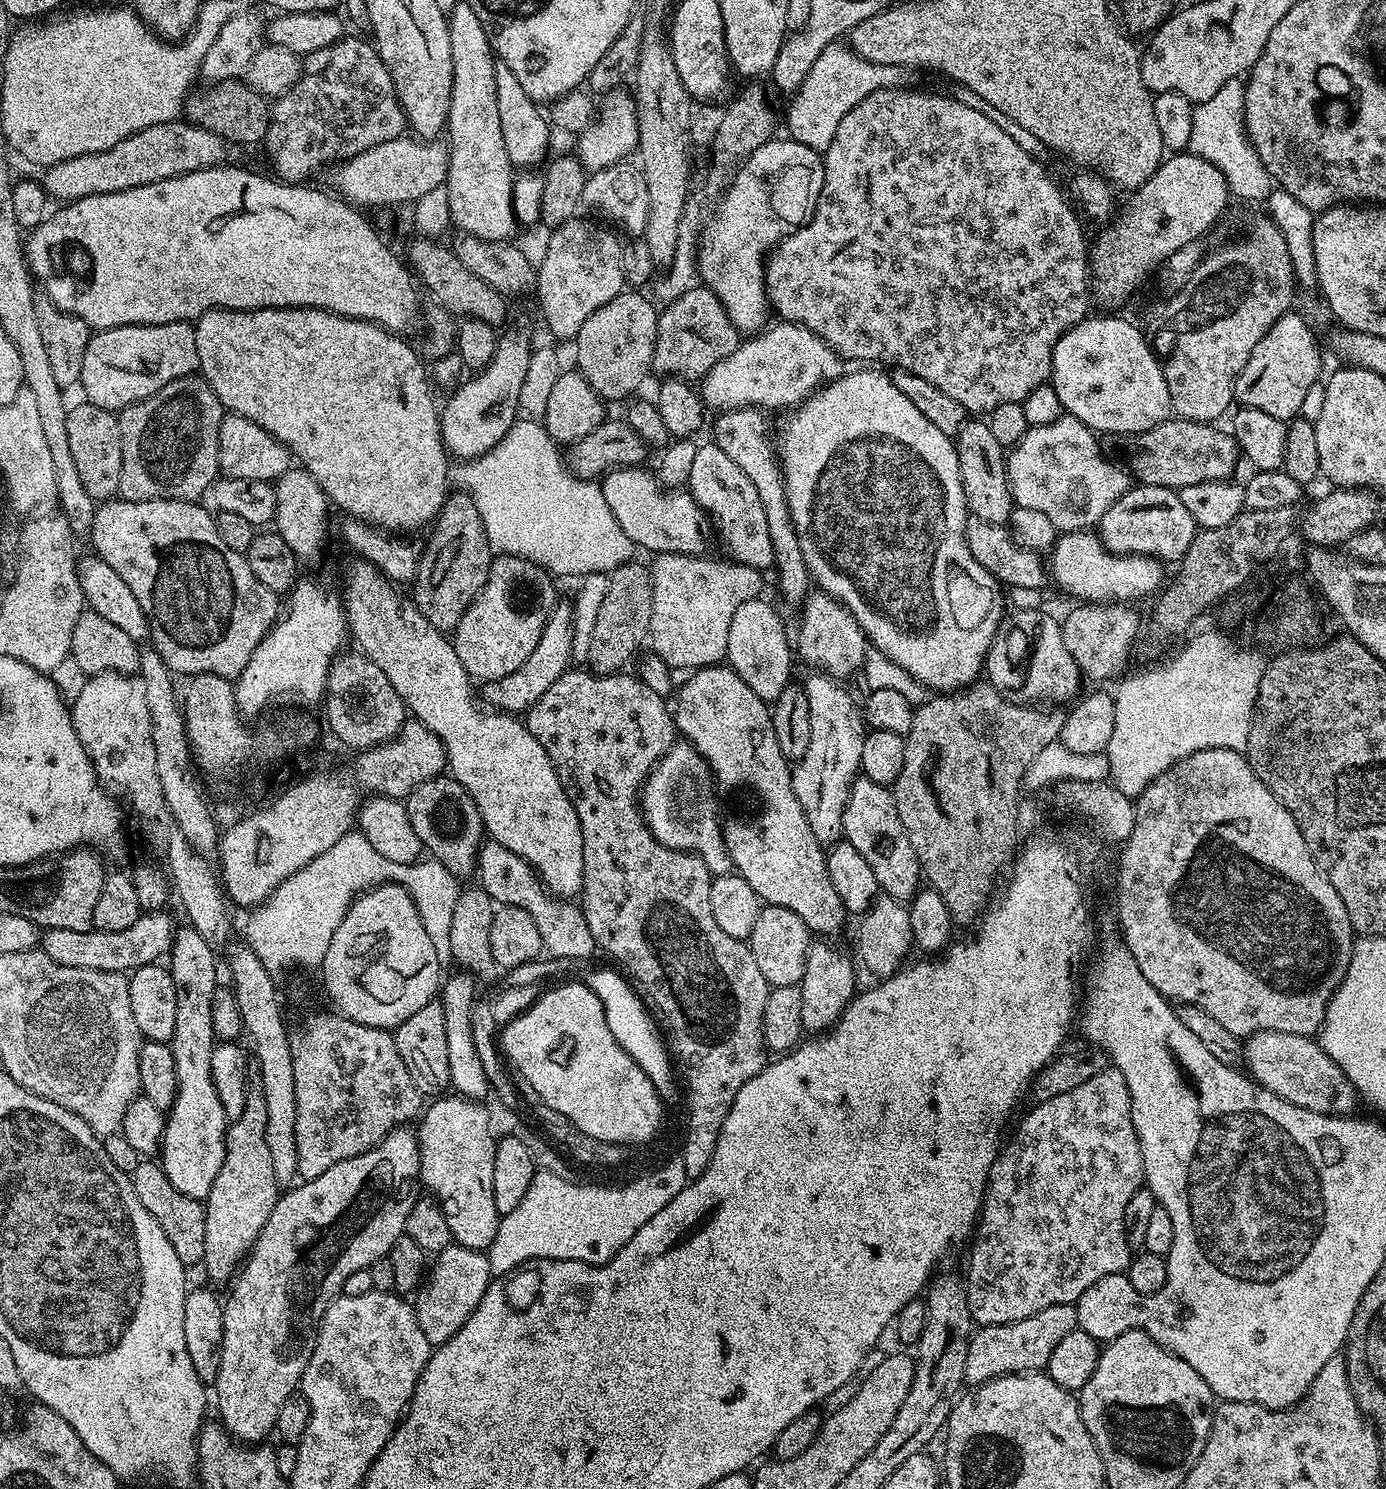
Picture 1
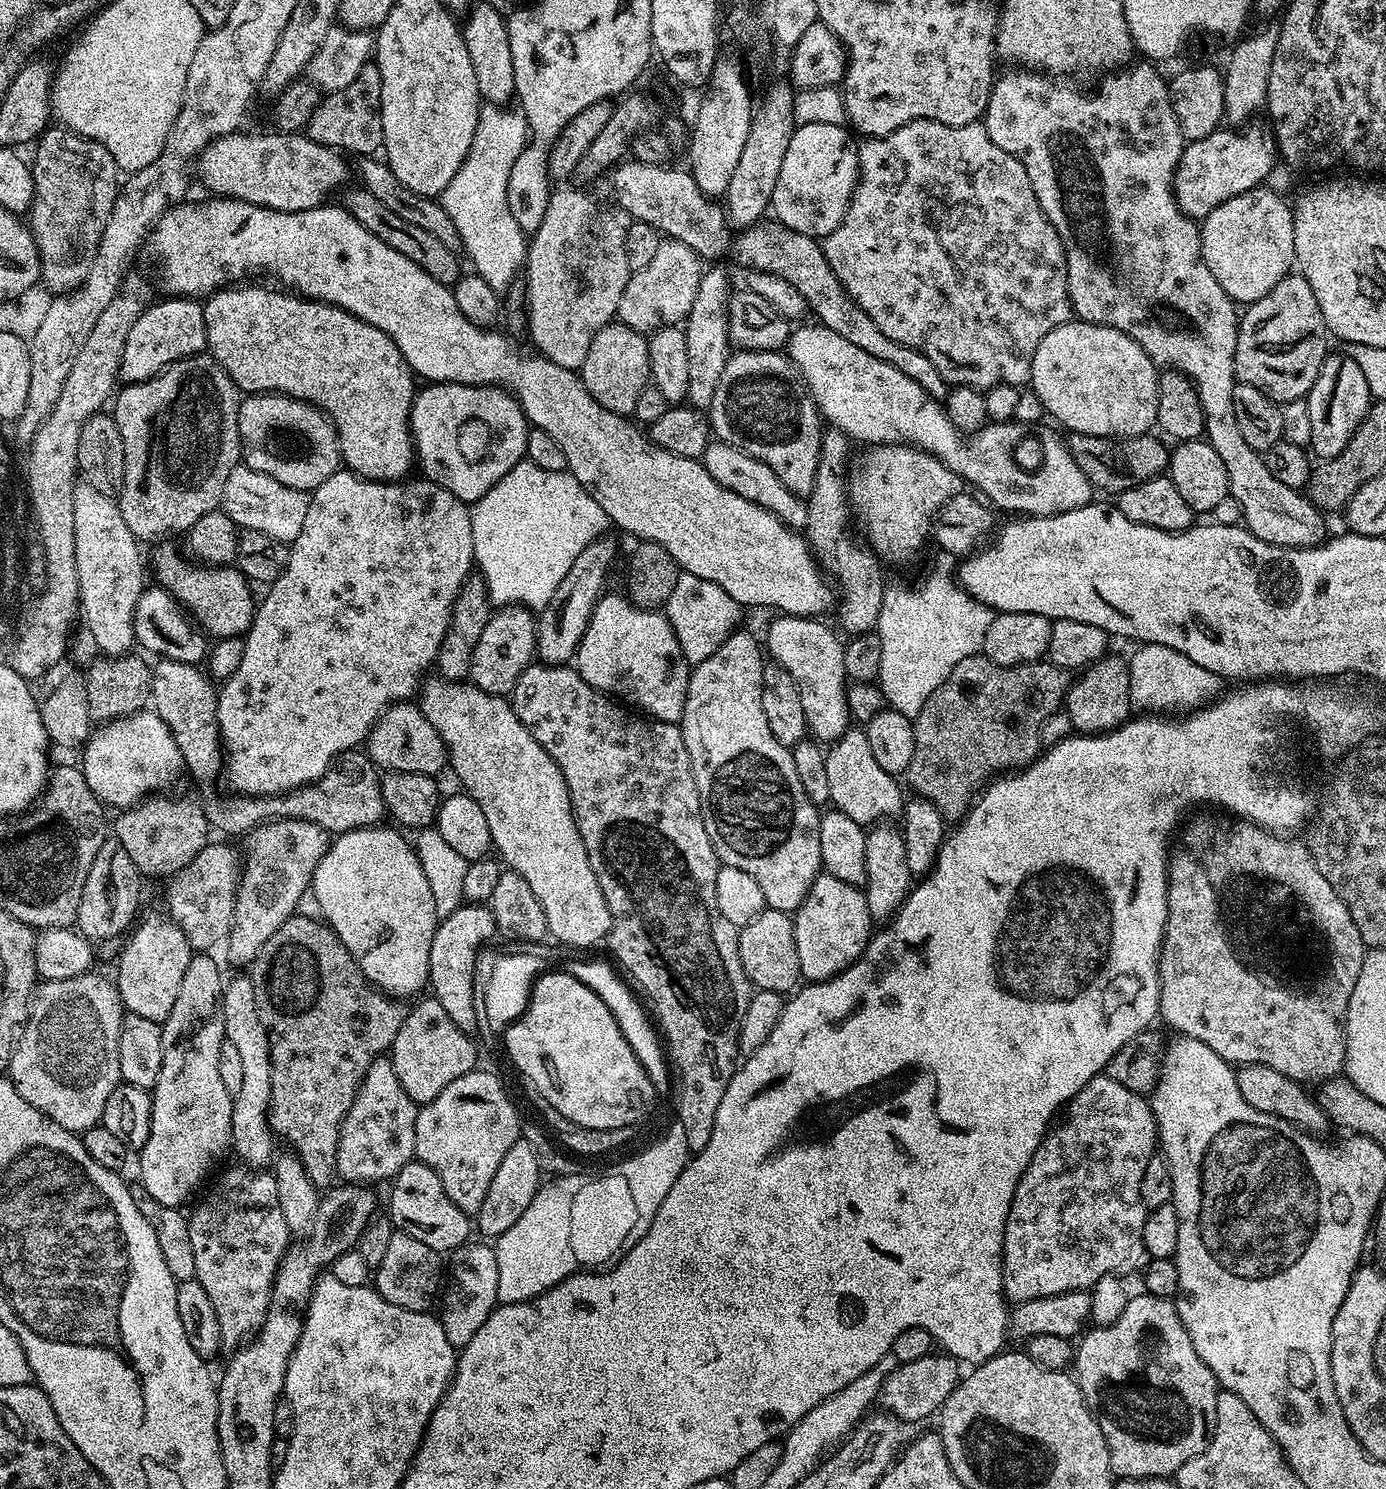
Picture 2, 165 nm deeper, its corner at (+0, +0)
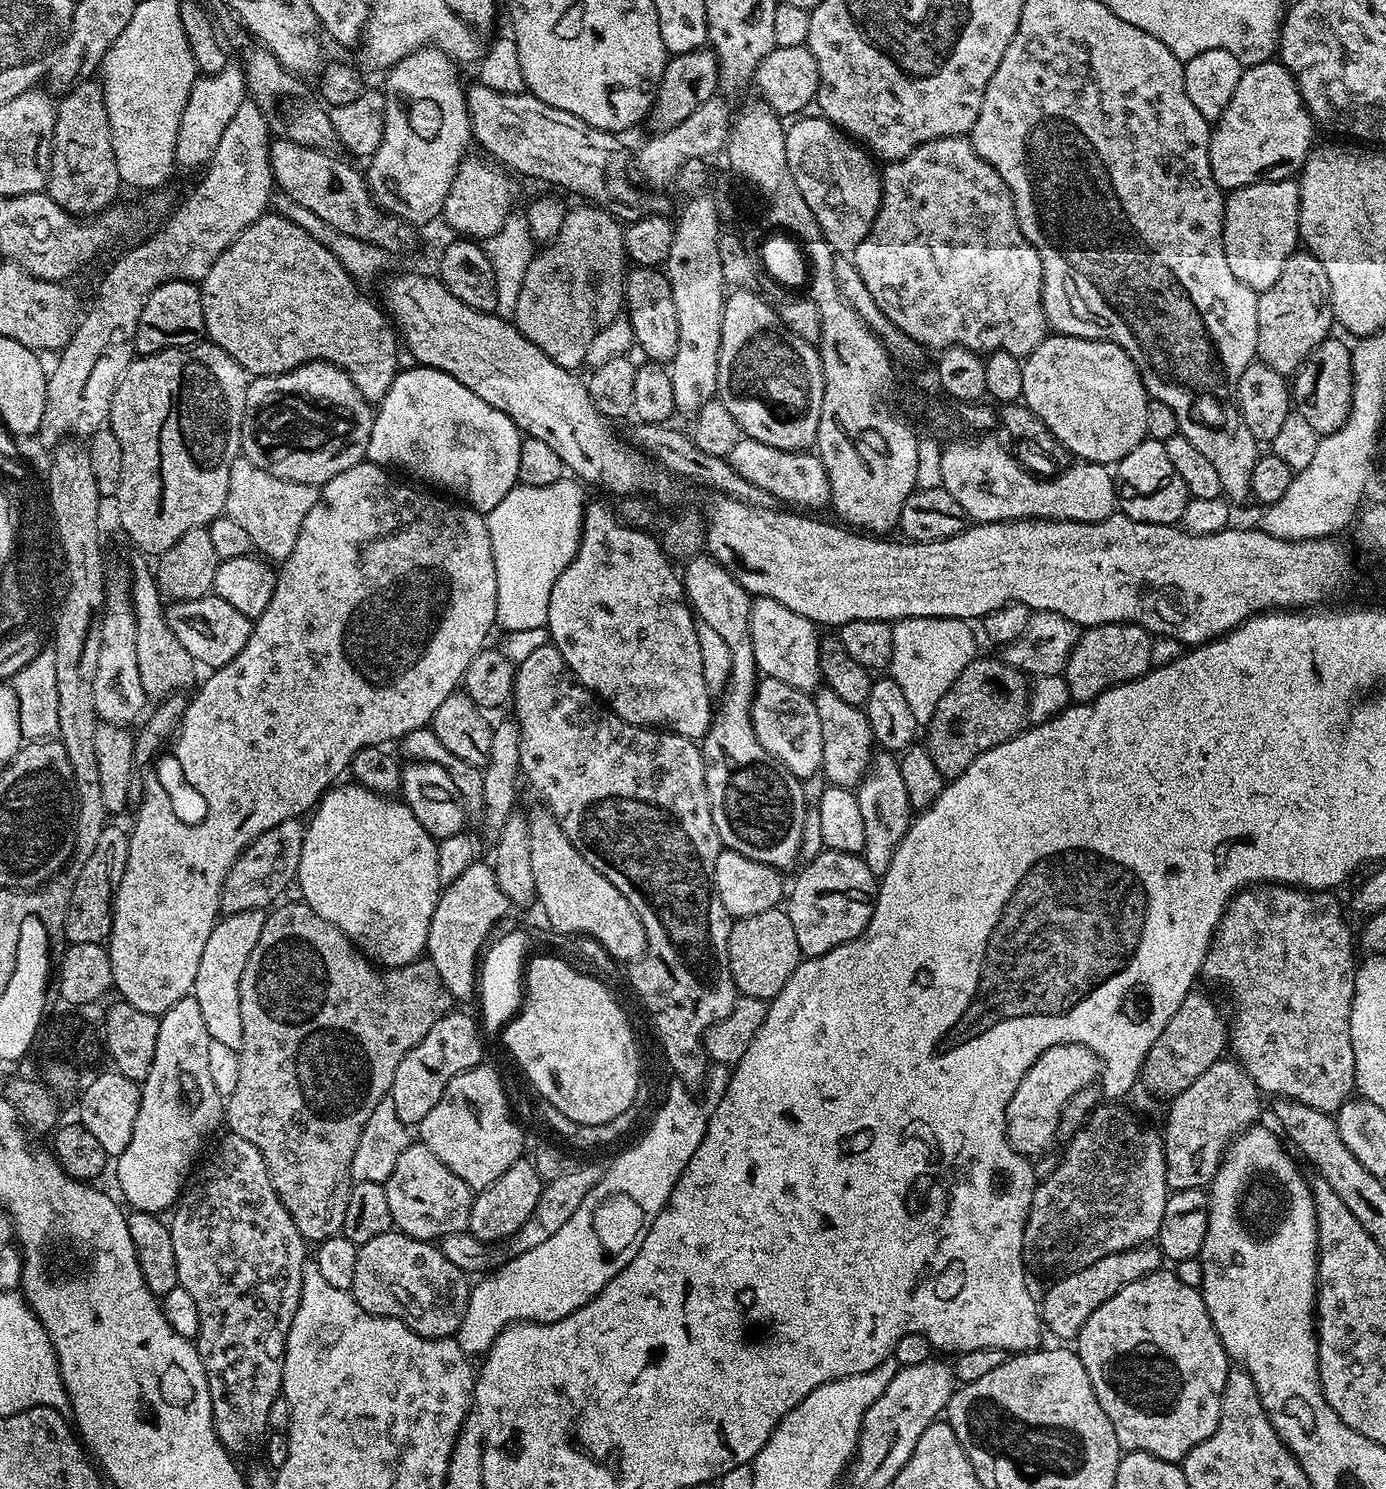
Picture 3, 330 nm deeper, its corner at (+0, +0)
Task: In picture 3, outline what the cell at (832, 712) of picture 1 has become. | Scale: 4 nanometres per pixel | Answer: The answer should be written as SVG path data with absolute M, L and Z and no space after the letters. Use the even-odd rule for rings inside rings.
M757 596L753 599L750 610L750 642L754 642L754 660L757 669L767 679L786 682L786 686L794 686L799 692L811 693L821 687L820 678L820 641L822 639L817 625L807 620L802 614L794 614L794 610L786 610L782 602L774 602L774 598Z

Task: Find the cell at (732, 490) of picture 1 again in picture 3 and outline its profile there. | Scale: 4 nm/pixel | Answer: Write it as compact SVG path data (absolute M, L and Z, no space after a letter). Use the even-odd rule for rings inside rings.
M742 438L734 442L734 450L730 450L726 459L742 478L772 494L781 505L791 506L796 510L829 507L832 499L830 482L826 478L826 470L819 456L811 451L778 450L774 446L766 446L766 442Z

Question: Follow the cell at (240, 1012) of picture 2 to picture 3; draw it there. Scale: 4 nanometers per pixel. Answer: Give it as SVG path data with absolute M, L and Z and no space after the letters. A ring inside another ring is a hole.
M263 908L244 910L217 919L214 930L210 930L210 938L206 938L206 950L202 950L202 959L198 962L198 974L194 974L194 986L190 995L195 998L202 1010L202 1022L206 1022L206 1030L210 1038L214 1042L226 1042L235 1049L239 1049L242 1042L240 979L242 970L246 970L250 950L254 950L254 946L258 946L258 938L262 938L262 926L266 926L266 912Z

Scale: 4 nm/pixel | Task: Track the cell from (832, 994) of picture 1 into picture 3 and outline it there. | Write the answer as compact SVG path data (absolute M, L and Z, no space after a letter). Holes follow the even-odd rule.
M823 850L803 867L796 881L793 884L791 881L786 896L786 911L790 922L794 922L794 934L798 937L801 953L805 957L821 956L864 933L876 905L878 877L870 870L870 866L866 866L863 855L854 852Z

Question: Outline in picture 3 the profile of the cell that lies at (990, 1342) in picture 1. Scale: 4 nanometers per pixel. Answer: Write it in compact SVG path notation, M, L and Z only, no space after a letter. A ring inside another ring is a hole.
M1149 1242L1140 1245L1139 1248L1131 1248L1118 1254L1108 1254L1106 1258L1098 1258L1098 1262L1094 1262L1094 1266L1089 1268L1061 1275L1057 1279L1060 1280L1057 1284L1049 1286L1044 1300L1042 1296L1039 1301L1038 1307L1043 1327L1047 1331L1049 1328L1060 1339L1057 1341L1075 1341L1079 1337L1082 1326L1086 1326L1090 1314L1094 1314L1094 1310L1098 1310L1102 1302L1114 1298L1114 1294L1118 1294L1122 1286L1130 1286L1130 1282L1138 1282L1138 1278L1146 1278L1150 1274L1161 1271L1164 1263L1165 1258L1159 1247Z

